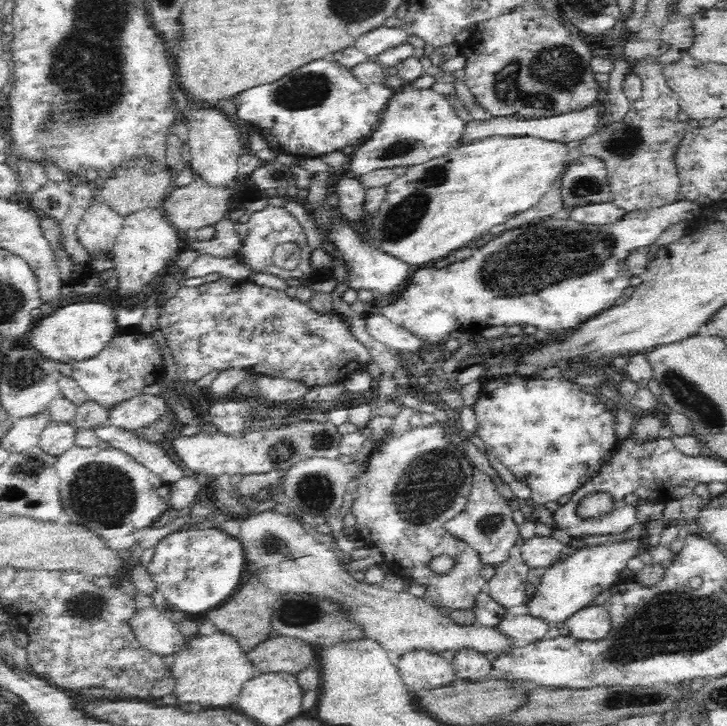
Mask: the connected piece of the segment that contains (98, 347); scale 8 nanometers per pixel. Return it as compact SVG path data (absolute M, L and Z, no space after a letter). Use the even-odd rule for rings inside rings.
M70 302L55 308L55 311L47 316L39 317L30 329L30 346L36 348L44 357L61 363L73 363L92 358L111 344L111 341L119 334L120 327L117 321L116 308L102 304L102 302Z

